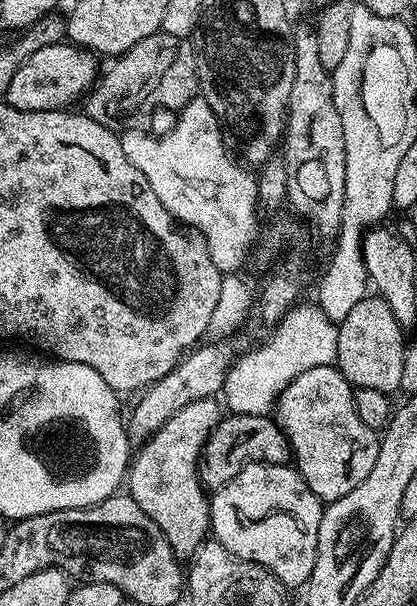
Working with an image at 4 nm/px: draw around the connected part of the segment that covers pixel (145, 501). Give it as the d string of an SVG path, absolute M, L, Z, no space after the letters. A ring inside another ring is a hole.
M206 397L181 407L165 427L138 446L125 478L126 488L131 488L128 489L130 497L157 527L161 527L161 535L169 539L169 547L180 559L194 557L209 537L211 503L208 490L199 479L199 457L209 435L225 416L217 402L220 405L215 397Z

